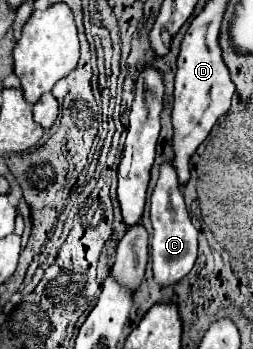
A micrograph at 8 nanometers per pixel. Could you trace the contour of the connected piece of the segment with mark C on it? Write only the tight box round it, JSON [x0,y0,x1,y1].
[150,160,198,286]

